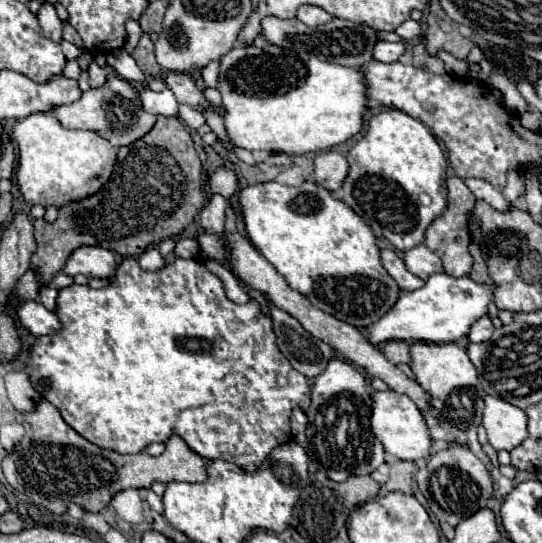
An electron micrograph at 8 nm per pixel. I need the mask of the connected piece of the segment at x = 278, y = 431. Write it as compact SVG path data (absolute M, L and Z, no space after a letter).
M124 258L124 262L116 270L114 282L106 288L96 290L90 286L72 284L72 286L58 290L56 316L58 316L62 328L54 334L38 336L34 340L34 344L30 346L30 360L24 370L30 378L30 384L34 386L34 390L44 400L48 400L50 404L54 404L60 410L64 422L70 428L74 428L80 436L84 436L88 442L92 442L100 448L114 450L118 454L136 454L136 452L142 452L152 442L166 442L172 434L178 434L190 446L190 450L196 452L198 456L220 458L220 460L226 460L226 462L240 466L246 472L254 472L262 464L262 460L270 454L272 448L292 440L292 432L290 432L292 406L296 404L302 410L308 408L310 382L304 374L294 370L290 366L290 362L280 354L280 350L276 346L276 334L272 330L272 322L268 316L264 316L260 312L260 304L256 300L250 300L248 304L238 306L232 300L228 300L224 294L222 282L212 272L208 272L204 266L200 266L200 262L196 262L194 258L190 258L190 260L178 258L174 264L166 264L162 270L156 270L156 272L146 272L138 266L138 262L134 258Z

